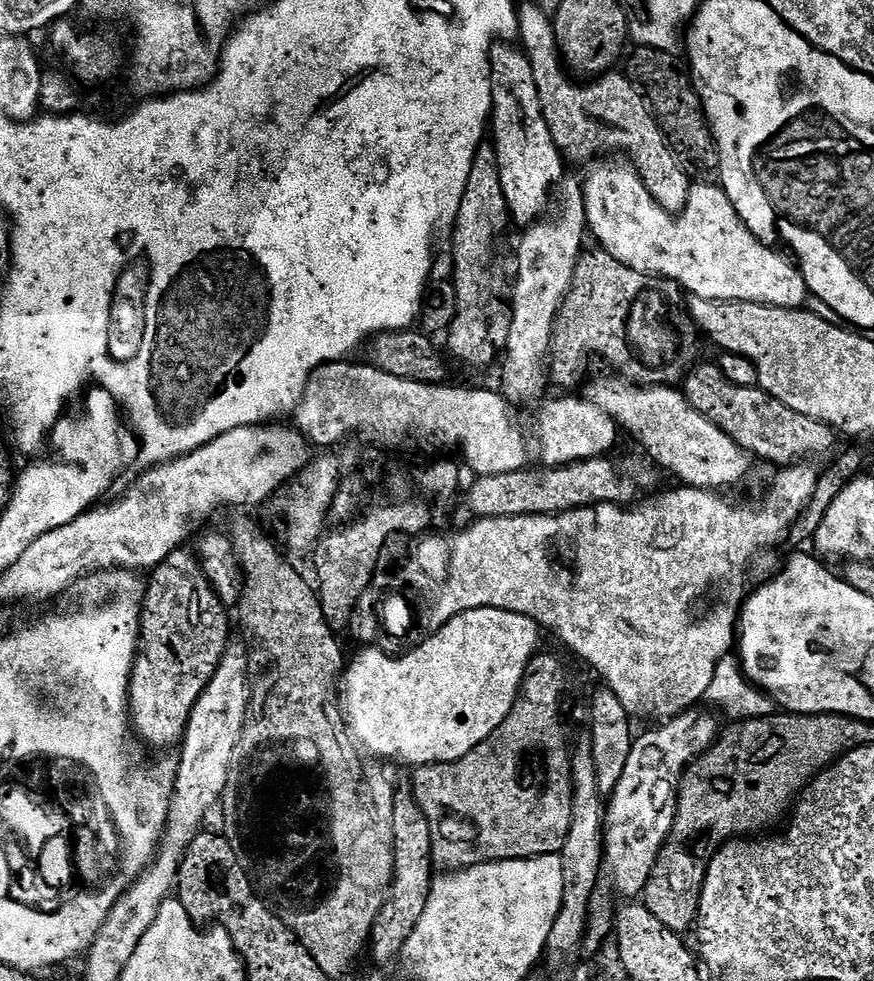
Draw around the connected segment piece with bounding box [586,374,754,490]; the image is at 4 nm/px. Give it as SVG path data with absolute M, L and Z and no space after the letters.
M620 374L614 376L600 376L586 392L587 399L594 406L598 406L620 425L633 432L640 438L640 444L661 464L669 468L674 475L680 476L679 480L685 487L706 488L709 490L722 490L724 486L736 484L744 479L749 472L753 457L742 447L736 445L714 422L708 420L701 413L691 407L683 391L672 386L641 386L632 383Z

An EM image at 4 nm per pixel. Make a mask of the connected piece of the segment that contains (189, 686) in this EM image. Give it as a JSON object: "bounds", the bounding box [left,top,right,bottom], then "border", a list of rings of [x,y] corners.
{"bounds":[128,550,230,745],"border":[[[181,550],[170,554],[151,573],[152,581],[146,584],[146,593],[140,617],[140,651],[136,664],[132,668],[132,681],[128,687],[130,697],[130,720],[140,727],[140,732],[152,744],[179,745],[185,736],[188,719],[195,708],[200,695],[207,684],[214,678],[230,637],[228,637],[228,612],[224,609],[225,601],[212,587],[204,572],[204,565],[197,553]]]}

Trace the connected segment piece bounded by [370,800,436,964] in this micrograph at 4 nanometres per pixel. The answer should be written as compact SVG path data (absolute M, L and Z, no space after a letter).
M398 800L395 804L395 874L393 876L390 897L385 901L372 927L370 954L380 964L388 963L403 953L405 942L409 940L415 926L429 902L431 888L436 876L436 865L432 860L433 842L435 840L434 826L428 816L414 800L404 802Z

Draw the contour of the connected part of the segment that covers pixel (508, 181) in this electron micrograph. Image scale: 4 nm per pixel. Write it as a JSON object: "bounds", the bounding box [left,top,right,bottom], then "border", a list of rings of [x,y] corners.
{"bounds":[490,42,565,226],"border":[[[497,42],[492,45],[492,115],[490,117],[490,136],[494,141],[497,154],[497,168],[500,170],[501,188],[505,195],[505,201],[508,203],[508,214],[511,219],[516,219],[521,226],[529,226],[535,224],[548,211],[548,199],[553,199],[554,189],[565,179],[564,164],[565,157],[562,155],[560,148],[554,142],[554,138],[550,134],[550,126],[546,122],[546,118],[542,114],[542,102],[538,98],[538,85],[534,82],[534,69],[530,66],[530,58],[524,53],[523,47],[512,45],[512,42]]]}

